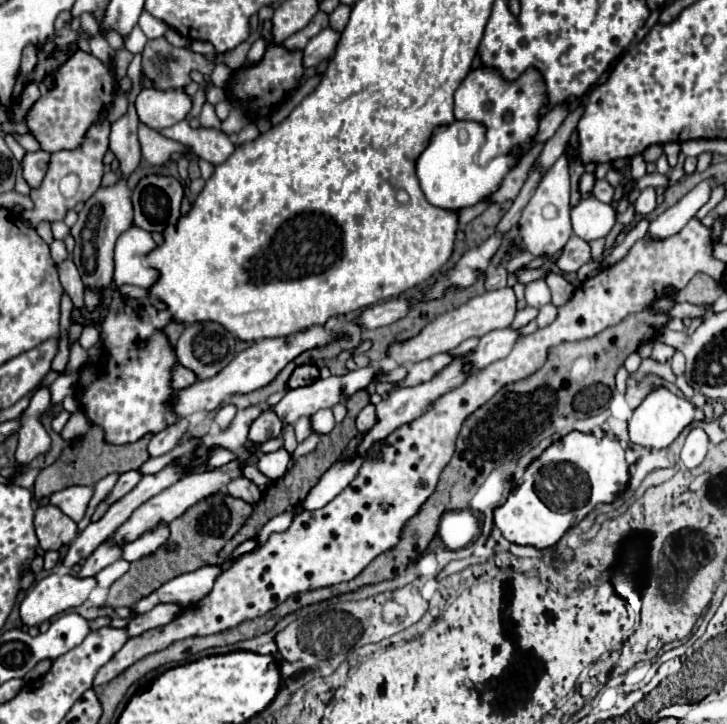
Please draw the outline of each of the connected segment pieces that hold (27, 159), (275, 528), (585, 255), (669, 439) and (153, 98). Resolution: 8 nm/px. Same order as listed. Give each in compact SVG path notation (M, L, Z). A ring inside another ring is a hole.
M42 150L26 152L26 156L22 158L22 176L30 184L30 188L40 186L44 174L46 174L46 168L48 168L48 160L50 160L50 154L46 154Z
M284 512L284 514L274 516L274 518L260 530L260 534L256 536L256 542L260 542L260 546L264 546L264 542L268 542L268 538L270 538L270 534L274 534L274 532L286 532L286 530L290 528L290 524L292 524L292 518L294 518L292 512Z
M572 236L564 246L562 256L556 260L556 266L562 272L576 272L588 260L590 260L590 244L578 236Z
M658 388L652 394L648 394L646 400L634 410L634 416L628 422L630 440L646 448L662 450L662 448L668 448L680 436L680 432L692 422L694 422L694 406L686 398L680 398L668 392L666 388Z
M142 88L136 96L136 114L142 124L152 130L164 130L180 122L192 108L192 98L180 90Z

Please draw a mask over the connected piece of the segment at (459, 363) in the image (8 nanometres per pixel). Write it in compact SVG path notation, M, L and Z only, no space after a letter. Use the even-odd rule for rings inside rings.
M460 358L460 360L454 360L448 368L444 368L444 370L442 370L436 378L432 378L430 382L424 382L424 384L420 384L420 386L414 386L414 388L400 388L400 390L396 390L394 394L390 394L386 400L382 400L382 402L376 406L378 424L374 424L372 430L366 432L366 436L364 436L364 440L362 440L362 446L360 446L360 452L364 452L370 444L388 438L388 436L390 436L396 428L400 428L402 424L408 424L408 422L416 420L420 414L424 414L424 412L430 408L430 404L432 404L438 396L442 396L442 394L450 392L452 388L460 386L460 384L466 380L466 376L468 376L468 374L462 372L462 366L464 366L464 360L462 360L462 358Z

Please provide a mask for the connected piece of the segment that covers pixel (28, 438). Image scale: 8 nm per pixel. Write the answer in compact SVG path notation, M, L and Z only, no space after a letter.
M40 386L32 398L28 408L20 414L20 442L16 450L16 460L20 464L32 462L36 456L46 454L50 450L50 436L44 430L40 418L50 408L50 388Z

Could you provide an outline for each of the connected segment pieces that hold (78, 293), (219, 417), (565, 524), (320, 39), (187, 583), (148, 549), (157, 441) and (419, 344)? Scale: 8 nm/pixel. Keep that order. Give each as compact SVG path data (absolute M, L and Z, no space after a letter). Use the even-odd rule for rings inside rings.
M68 258L68 260L64 260L62 264L58 264L58 270L60 270L60 282L62 282L64 290L70 294L74 306L76 306L76 308L82 308L82 304L84 304L84 284L82 284L82 280L80 280L78 268L76 268L74 262Z
M226 404L226 406L222 406L222 408L218 410L218 414L216 414L214 420L216 420L216 424L224 430L224 428L230 426L234 414L236 414L236 406L234 406L234 404Z
M570 432L562 440L554 442L548 450L544 450L542 456L528 466L522 482L514 488L508 500L494 510L494 524L496 528L500 528L502 536L512 544L546 550L556 546L558 540L566 534L566 530L580 524L598 504L610 504L618 500L618 496L628 488L628 482L630 482L630 464L626 462L626 452L618 440L610 440L606 436L598 440L594 434Z
M324 28L320 34L316 34L308 46L304 48L304 66L316 66L326 58L332 58L332 54L336 52L336 44L340 40L340 32L334 28Z
M214 564L214 566L204 566L196 572L176 576L174 580L166 582L164 586L160 586L158 590L154 590L146 598L140 598L140 602L136 602L134 606L130 606L128 618L114 618L111 620L110 626L113 628L125 627L132 618L146 614L148 610L152 610L154 606L164 604L164 602L178 602L182 606L192 606L212 590L214 580L222 570L224 568L220 564Z
M162 522L158 524L156 528L144 532L140 538L128 542L124 546L124 552L122 552L122 558L128 560L128 562L134 562L134 560L140 560L148 554L152 554L154 550L158 550L170 536L170 530L168 530L168 524Z
M182 418L178 424L172 424L172 426L164 428L162 432L154 434L148 444L148 454L154 458L154 456L162 456L162 454L170 452L182 440L186 430L188 430L188 420Z
M506 286L500 290L490 290L484 292L482 296L476 296L472 300L468 300L466 304L462 304L460 308L446 312L442 316L438 316L436 320L432 320L416 338L402 342L402 344L394 344L390 348L390 358L394 358L398 364L406 364L406 362L418 362L418 360L426 360L438 352L450 352L456 346L460 346L464 340L472 338L472 336L484 336L492 330L498 328L506 328L512 324L516 316L516 294L514 288Z

